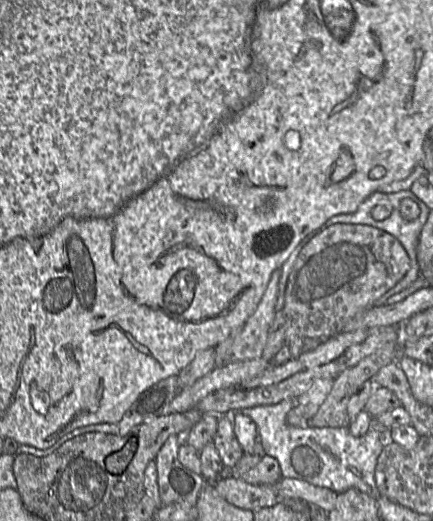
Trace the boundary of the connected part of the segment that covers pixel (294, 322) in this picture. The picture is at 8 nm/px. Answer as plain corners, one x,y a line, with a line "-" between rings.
337,223
322,230
302,248
288,278
285,290
285,303
282,309
286,317
285,345
287,345
291,338
296,336
302,338
328,339
342,333
343,327
347,322
373,307
375,302
388,290
393,288
404,277
409,269
410,258
403,245
396,237
383,230
366,224
347,223

